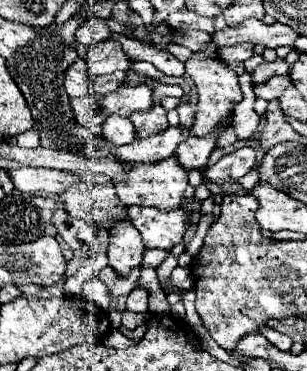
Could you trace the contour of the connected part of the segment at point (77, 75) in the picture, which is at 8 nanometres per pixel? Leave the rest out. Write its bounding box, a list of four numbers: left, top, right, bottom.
[65,58,89,98]

